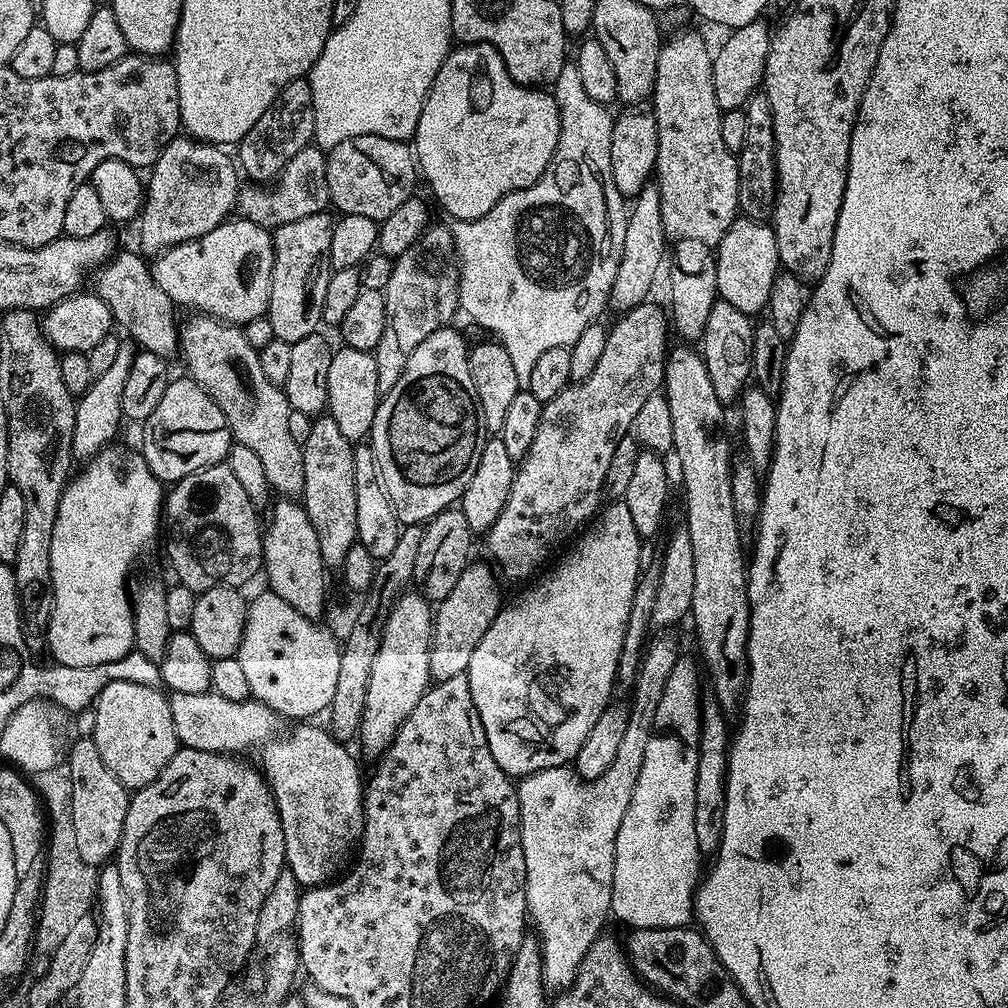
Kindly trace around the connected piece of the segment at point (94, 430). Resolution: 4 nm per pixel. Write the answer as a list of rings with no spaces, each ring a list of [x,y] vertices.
[[[121,342],[110,370],[95,376],[92,385],[76,400],[72,454],[77,461],[91,460],[119,437],[116,435],[120,432],[120,420],[125,419],[122,410],[122,393],[126,391],[126,378],[130,378],[130,366],[136,354],[137,349],[131,343]]]

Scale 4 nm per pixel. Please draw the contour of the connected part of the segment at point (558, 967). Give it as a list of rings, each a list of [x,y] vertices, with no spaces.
[[[668,634],[651,637],[640,662],[636,683],[631,689],[626,734],[620,741],[614,762],[610,762],[610,767],[602,775],[584,780],[571,767],[565,766],[538,770],[516,784],[522,854],[526,858],[528,916],[531,923],[532,920],[536,923],[535,935],[542,954],[544,986],[549,993],[559,994],[572,985],[582,958],[586,958],[592,943],[605,931],[604,923],[610,920],[618,826],[622,826],[626,806],[630,806],[630,794],[634,794],[634,786],[638,786],[638,774],[642,774],[642,761],[646,759],[646,746],[650,742],[654,714],[658,714],[658,702],[662,702],[662,690],[666,690],[666,678],[670,678],[670,670],[674,670],[674,662],[681,656],[679,646]]]

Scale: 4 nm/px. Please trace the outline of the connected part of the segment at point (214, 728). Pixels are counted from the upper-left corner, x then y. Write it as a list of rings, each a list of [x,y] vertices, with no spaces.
[[[212,690],[202,694],[174,692],[169,695],[168,705],[177,741],[183,747],[249,756],[260,761],[261,773],[279,812],[285,863],[301,887],[319,887],[331,881],[345,867],[344,862],[353,855],[364,832],[364,776],[361,776],[360,768],[345,743],[334,739],[325,727],[312,726],[310,722],[289,724],[276,711],[253,698],[238,702],[226,700]]]

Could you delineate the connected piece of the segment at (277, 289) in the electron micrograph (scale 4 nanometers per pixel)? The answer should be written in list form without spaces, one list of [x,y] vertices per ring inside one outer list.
[[[327,211],[319,212],[318,214],[310,214],[306,218],[298,218],[298,222],[286,222],[281,228],[275,229],[272,232],[272,249],[274,250],[274,266],[272,267],[272,277],[270,278],[270,286],[268,287],[268,311],[266,313],[270,326],[274,326],[274,334],[276,339],[286,342],[292,345],[294,342],[298,342],[302,338],[307,336],[317,335],[318,329],[321,327],[324,315],[322,314],[322,306],[326,302],[326,286],[328,285],[328,279],[332,277],[333,266],[330,262],[330,234],[332,233],[332,225],[334,223],[333,217],[328,217]]]

